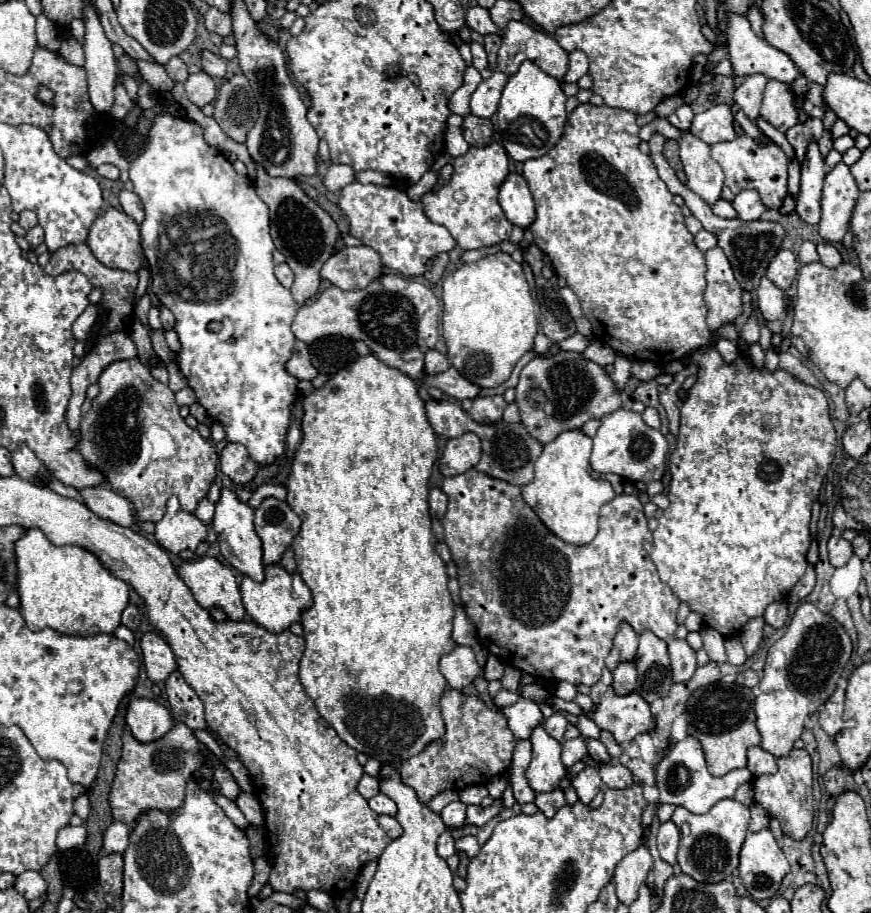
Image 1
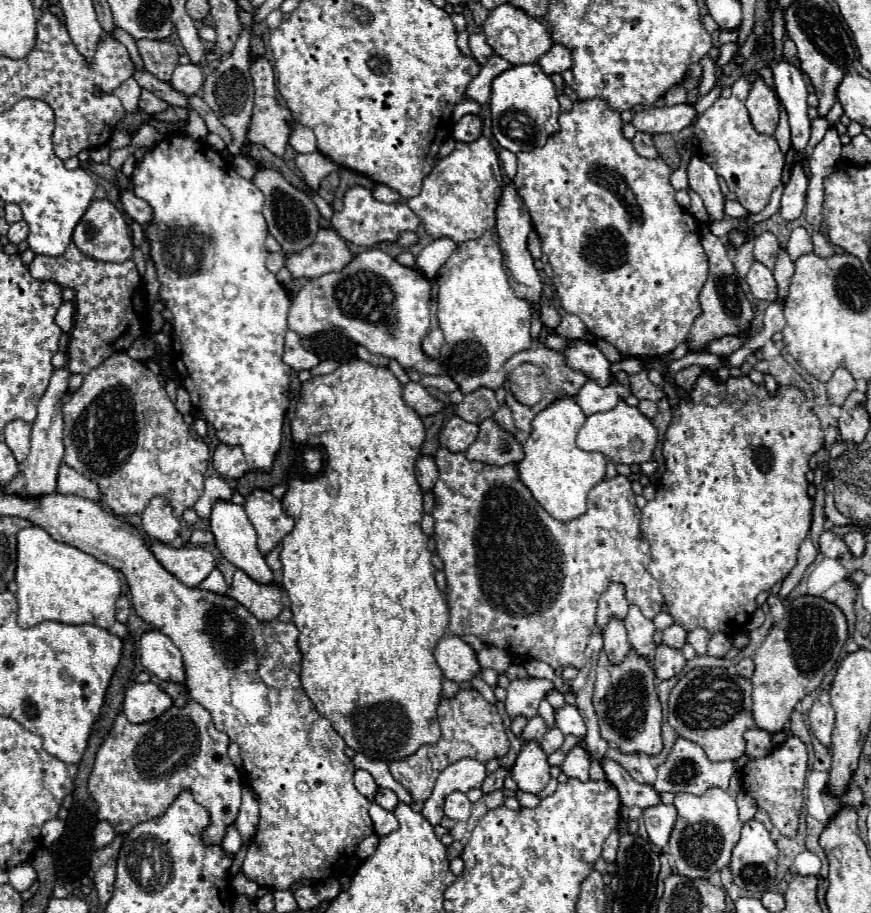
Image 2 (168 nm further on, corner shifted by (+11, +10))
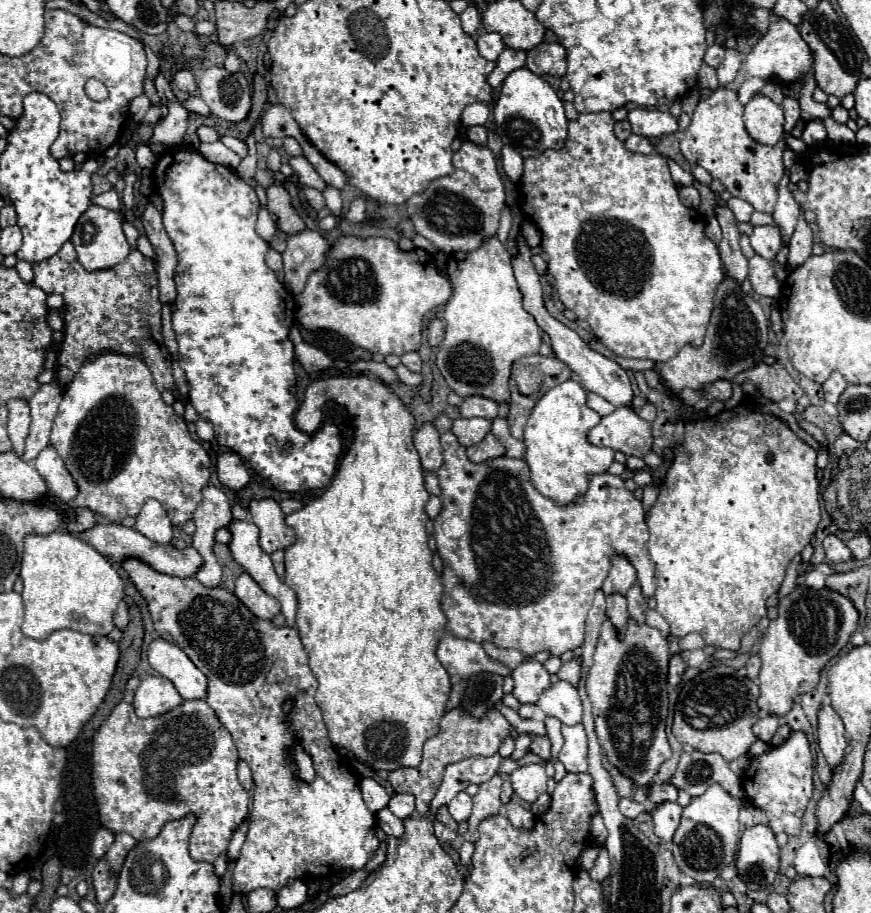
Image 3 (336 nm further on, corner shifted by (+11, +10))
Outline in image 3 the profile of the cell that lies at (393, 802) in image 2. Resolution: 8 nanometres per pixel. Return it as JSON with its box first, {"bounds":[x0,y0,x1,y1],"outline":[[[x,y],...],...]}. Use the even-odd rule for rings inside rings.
{"bounds":[388,794,414,818],"outline":[[[394,794],[388,802],[388,808],[398,816],[398,818],[408,818],[414,814],[414,796],[412,794]]]}

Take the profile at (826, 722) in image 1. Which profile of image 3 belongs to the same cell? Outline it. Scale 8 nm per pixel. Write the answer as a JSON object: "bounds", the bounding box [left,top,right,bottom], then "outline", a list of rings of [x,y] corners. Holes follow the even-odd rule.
{"bounds":[818,704,846,768],"outline":[[[828,704],[820,706],[818,710],[818,744],[832,768],[842,762],[846,748],[844,724],[840,716],[834,712],[834,708]]]}

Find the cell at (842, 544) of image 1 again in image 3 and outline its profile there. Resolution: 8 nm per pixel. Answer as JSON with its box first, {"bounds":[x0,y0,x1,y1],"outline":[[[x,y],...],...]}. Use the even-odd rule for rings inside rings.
{"bounds":[822,534,852,564],"outline":[[[834,534],[826,536],[824,542],[822,542],[822,546],[824,546],[824,550],[826,550],[826,558],[828,558],[830,564],[846,562],[846,560],[852,558],[852,552],[848,550],[848,546],[846,546],[840,538],[836,538]]]}

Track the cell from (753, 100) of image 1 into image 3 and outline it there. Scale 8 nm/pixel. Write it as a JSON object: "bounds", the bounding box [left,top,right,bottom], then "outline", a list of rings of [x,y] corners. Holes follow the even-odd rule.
{"bounds":[680,88,786,214],"outline":[[[718,88],[710,98],[698,102],[692,114],[692,124],[680,138],[680,150],[688,162],[706,168],[712,178],[718,178],[732,196],[746,200],[758,212],[772,214],[778,184],[786,170],[782,162],[784,150],[754,142],[744,128],[742,112],[744,106],[740,104],[738,94],[728,88]]]}

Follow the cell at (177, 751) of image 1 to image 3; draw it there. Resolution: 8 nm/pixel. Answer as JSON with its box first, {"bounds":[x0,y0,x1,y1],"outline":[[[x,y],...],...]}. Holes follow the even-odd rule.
{"bounds":[92,700,250,862],"outline":[[[186,700],[156,718],[138,718],[132,704],[120,702],[94,736],[92,784],[100,822],[114,834],[126,832],[136,840],[150,840],[168,820],[178,820],[194,812],[198,820],[192,830],[190,856],[194,860],[214,862],[226,852],[232,832],[250,812],[250,794],[238,782],[236,764],[238,750],[232,736],[204,700]]]}

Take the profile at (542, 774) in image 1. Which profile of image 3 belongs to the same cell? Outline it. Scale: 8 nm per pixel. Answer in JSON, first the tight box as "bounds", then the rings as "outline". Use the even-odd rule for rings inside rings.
{"bounds":[510,764,548,802],"outline":[[[528,764],[524,768],[518,768],[510,774],[510,782],[514,792],[526,800],[526,802],[534,802],[542,792],[546,792],[546,782],[548,776],[544,772],[542,764]]]}

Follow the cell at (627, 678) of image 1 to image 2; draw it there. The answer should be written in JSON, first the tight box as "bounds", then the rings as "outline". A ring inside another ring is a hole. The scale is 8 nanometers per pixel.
{"bounds":[604,618,630,664],"outline":[[[612,618],[606,626],[604,626],[604,650],[608,654],[608,658],[618,664],[620,660],[624,660],[624,656],[630,650],[630,642],[626,636],[626,628],[624,622],[618,618]]]}

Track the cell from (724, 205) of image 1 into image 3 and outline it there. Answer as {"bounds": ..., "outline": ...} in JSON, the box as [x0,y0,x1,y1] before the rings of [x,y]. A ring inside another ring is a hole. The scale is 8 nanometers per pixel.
{"bounds":[726,198,754,222],"outline":[[[730,198],[726,204],[728,204],[728,208],[734,212],[734,216],[736,216],[738,222],[748,222],[750,216],[752,216],[752,212],[754,212],[752,206],[750,206],[748,202],[740,200],[740,198]]]}

